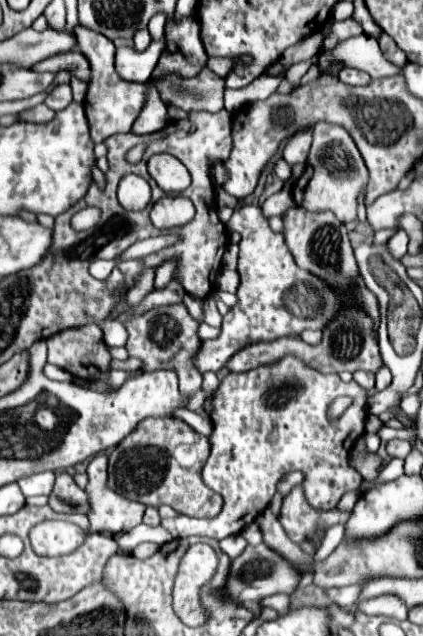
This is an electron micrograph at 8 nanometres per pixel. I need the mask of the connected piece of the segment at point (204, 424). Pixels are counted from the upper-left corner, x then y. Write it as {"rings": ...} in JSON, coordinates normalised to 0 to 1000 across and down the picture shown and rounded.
{"rings":[[[416,645],[411,654],[426,660],[440,660],[463,679],[473,679],[482,686],[496,686],[496,679],[501,679],[501,664],[492,657],[478,657],[473,651],[459,651],[449,645]]]}

